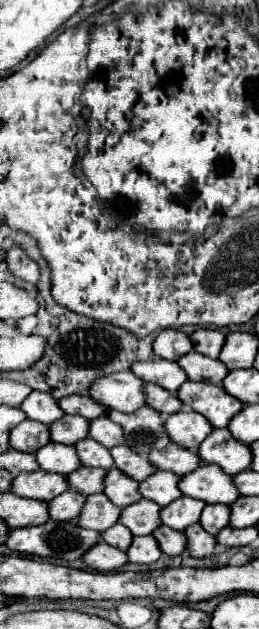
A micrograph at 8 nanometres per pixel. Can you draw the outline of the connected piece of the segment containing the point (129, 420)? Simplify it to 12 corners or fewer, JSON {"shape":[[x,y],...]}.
{"shape":[[149,406],[107,416],[139,456],[169,444],[161,416]]}

